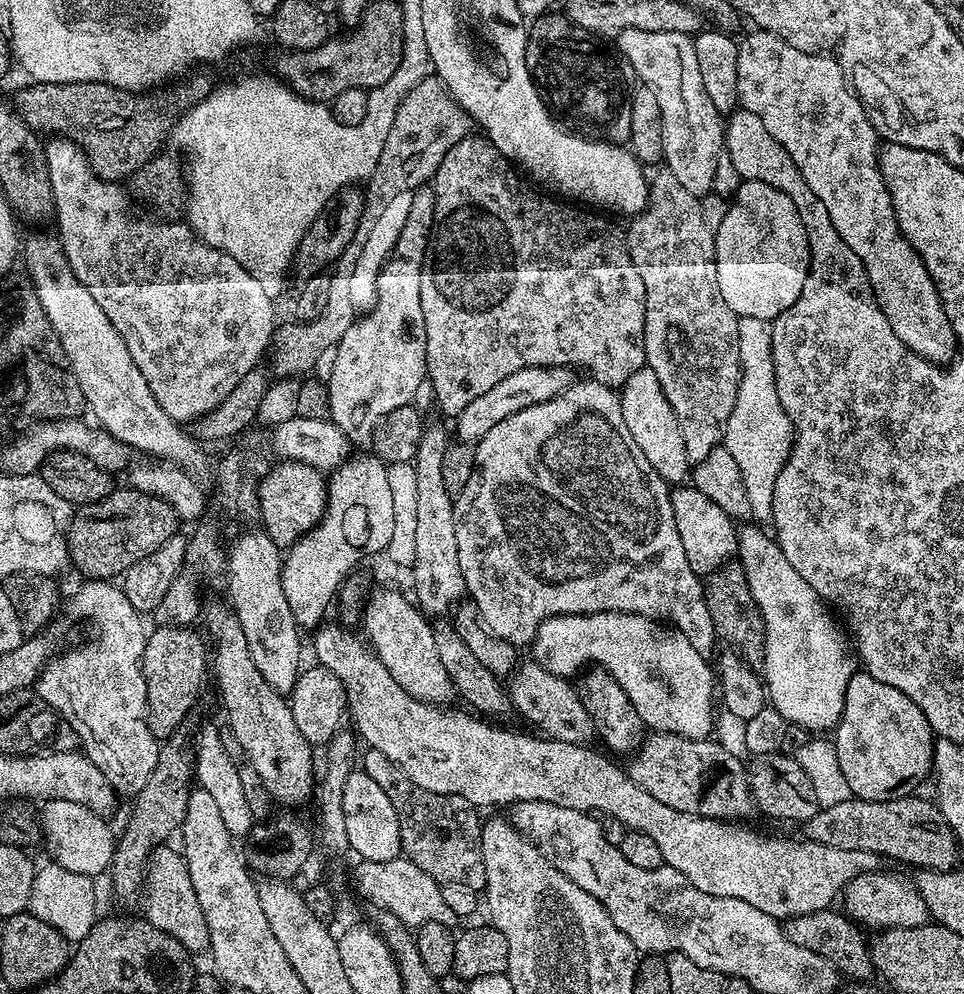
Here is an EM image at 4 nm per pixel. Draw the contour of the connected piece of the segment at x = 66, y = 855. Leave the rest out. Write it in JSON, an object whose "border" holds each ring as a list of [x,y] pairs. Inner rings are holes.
{"border":[[[49,800],[39,809],[40,831],[43,847],[48,847],[51,859],[58,866],[74,874],[94,877],[109,871],[112,856],[116,853],[117,833],[107,824],[99,812],[90,810],[78,802]]]}

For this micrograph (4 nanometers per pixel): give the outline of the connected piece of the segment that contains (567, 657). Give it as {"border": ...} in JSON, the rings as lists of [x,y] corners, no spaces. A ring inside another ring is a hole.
{"border":[[[625,612],[552,616],[536,632],[531,659],[550,674],[572,678],[585,666],[605,668],[626,690],[645,729],[703,740],[713,731],[714,668],[678,629],[659,620]],[[584,664],[584,665],[583,665]]]}

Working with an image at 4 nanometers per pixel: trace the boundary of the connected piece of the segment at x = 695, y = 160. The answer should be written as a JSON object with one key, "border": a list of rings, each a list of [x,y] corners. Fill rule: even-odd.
{"border":[[[631,28],[630,30],[622,30],[622,34],[618,37],[615,37],[614,40],[615,47],[619,48],[620,52],[624,57],[628,59],[630,62],[630,66],[634,66],[634,70],[636,71],[636,79],[639,81],[641,85],[645,88],[649,88],[650,90],[654,90],[654,94],[658,98],[659,104],[662,106],[662,150],[664,151],[663,163],[666,165],[667,171],[670,171],[674,174],[674,178],[678,178],[678,182],[682,182],[682,186],[686,186],[686,190],[690,190],[690,194],[694,194],[695,196],[699,196],[701,198],[707,197],[706,194],[711,190],[712,187],[716,184],[716,175],[720,172],[720,160],[722,164],[722,157],[725,155],[724,150],[724,126],[725,121],[722,119],[722,114],[718,109],[714,106],[714,102],[710,102],[710,97],[706,95],[706,90],[702,87],[702,73],[698,70],[698,54],[694,54],[694,39],[692,36],[687,36],[686,34],[674,34],[673,32],[655,32],[654,30],[634,30]]]}

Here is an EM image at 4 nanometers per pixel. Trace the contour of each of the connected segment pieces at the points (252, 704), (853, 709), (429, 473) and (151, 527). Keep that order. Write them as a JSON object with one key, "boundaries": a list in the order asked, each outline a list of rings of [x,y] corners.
{"boundaries":[[[[221,600],[203,605],[202,624],[208,627],[206,636],[214,649],[214,680],[216,676],[220,700],[228,715],[227,731],[238,738],[238,746],[242,746],[244,751],[244,760],[254,766],[258,778],[262,778],[262,786],[266,786],[277,805],[292,806],[288,804],[309,802],[314,796],[313,745],[299,732],[289,701],[281,692],[274,690],[274,686],[262,678],[258,666],[254,666],[254,658],[250,658],[250,650],[246,646],[246,634],[242,634],[242,622],[238,622],[236,613]]],[[[858,670],[850,678],[842,718],[836,723],[834,735],[838,766],[851,795],[857,800],[893,800],[899,796],[911,796],[932,772],[934,733],[930,722],[926,722],[926,714],[922,714],[922,710],[918,710],[902,690],[894,690],[894,686],[878,682],[878,678],[866,671]]],[[[438,425],[425,427],[416,451],[414,465],[418,478],[418,511],[415,521],[415,549],[410,573],[412,588],[416,591],[415,603],[429,618],[440,618],[444,612],[465,599],[468,587],[462,578],[462,566],[458,566],[458,541],[454,535],[454,498],[446,490],[442,479],[442,458],[450,447],[450,440]]],[[[131,486],[117,487],[106,498],[102,498],[93,504],[85,504],[75,509],[72,517],[72,525],[68,528],[68,555],[71,567],[77,568],[88,580],[115,581],[123,577],[134,562],[142,562],[158,546],[163,546],[165,542],[170,542],[170,538],[181,535],[182,521],[178,510],[170,506],[170,502],[162,502],[154,494],[146,494],[142,490]]]]}

